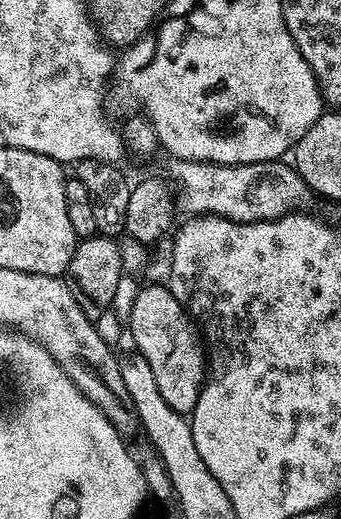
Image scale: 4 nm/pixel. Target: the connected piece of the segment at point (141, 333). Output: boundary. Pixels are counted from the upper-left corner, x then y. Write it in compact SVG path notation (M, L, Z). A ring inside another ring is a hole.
M142 285L138 289L127 320L127 334L133 337L135 350L151 364L163 400L176 413L192 415L207 373L207 351L198 323L189 317L188 310L179 304L179 300L175 300L168 285Z

